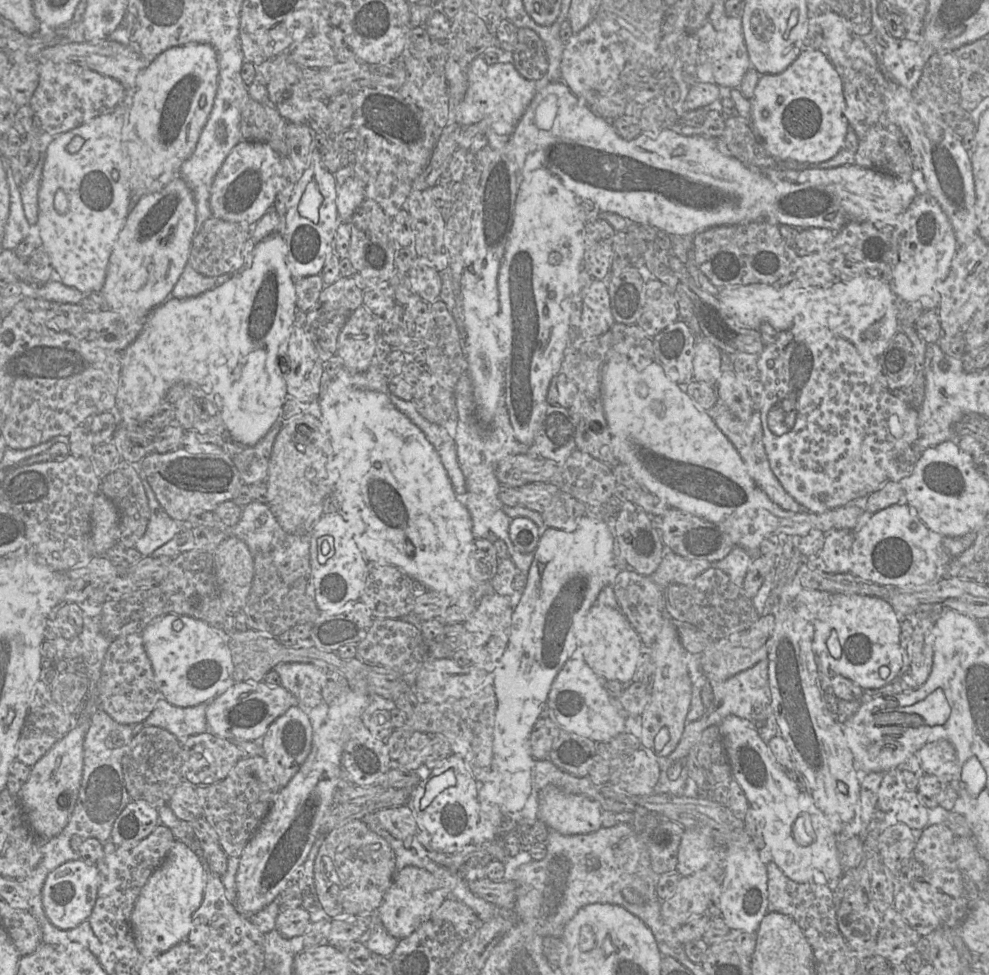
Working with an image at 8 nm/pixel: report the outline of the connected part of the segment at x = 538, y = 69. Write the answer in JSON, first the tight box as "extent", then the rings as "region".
{"extent":[513,28,548,81],"region":[[[530,28],[517,29],[517,43],[513,51],[513,64],[526,79],[536,81],[546,76],[548,58],[543,41]]]}

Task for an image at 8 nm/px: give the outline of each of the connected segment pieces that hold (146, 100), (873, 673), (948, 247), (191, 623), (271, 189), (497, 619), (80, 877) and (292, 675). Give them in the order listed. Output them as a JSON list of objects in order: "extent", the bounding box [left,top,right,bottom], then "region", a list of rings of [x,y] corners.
[{"extent":[111,43,218,196],"region":[[[193,43],[168,48],[145,66],[124,102],[111,113],[123,116],[123,144],[130,158],[131,195],[144,196],[159,191],[179,175],[182,163],[193,153],[211,112],[218,86],[218,60],[209,44]]]},{"extent":[812,594,902,690],"region":[[[832,594],[829,603],[819,612],[813,622],[812,645],[816,659],[827,663],[834,674],[852,680],[863,690],[879,689],[890,683],[902,667],[901,620],[902,617],[887,599],[868,595]]]},{"extent":[889,193,958,310],"region":[[[918,193],[893,227],[889,264],[892,289],[898,301],[919,304],[924,310],[937,310],[939,284],[949,273],[958,242],[952,225],[938,202],[928,193]]]},{"extent":[140,613,233,707],"region":[[[168,613],[156,619],[140,633],[150,659],[161,697],[178,707],[209,703],[217,695],[219,684],[232,678],[233,662],[228,642],[224,641],[209,623],[187,615]]]},{"extent":[210,140,280,226],"region":[[[241,140],[232,148],[213,179],[210,189],[211,217],[254,226],[272,207],[280,176],[279,153],[265,142]]]},{"extent":[461,593,514,673],"region":[[[488,593],[480,600],[473,616],[463,623],[464,643],[461,648],[468,652],[473,664],[488,673],[492,673],[499,666],[503,657],[508,644],[514,610],[510,597]]]},{"extent":[42,859,100,930],"region":[[[81,859],[63,863],[48,874],[42,888],[43,907],[49,921],[57,928],[69,930],[88,921],[93,910],[100,883],[96,864]]]},{"extent":[273,662,328,708],"region":[[[300,662],[280,663],[280,664],[277,664],[273,669],[280,676],[281,685],[284,688],[286,688],[290,693],[292,693],[295,696],[295,698],[297,699],[297,702],[298,702],[297,705],[300,705],[303,708],[312,708],[323,702],[322,689],[321,689],[322,676],[324,674],[324,672],[328,672],[328,671],[324,671],[322,668],[320,668],[314,664],[311,664],[311,663],[300,663]]]}]

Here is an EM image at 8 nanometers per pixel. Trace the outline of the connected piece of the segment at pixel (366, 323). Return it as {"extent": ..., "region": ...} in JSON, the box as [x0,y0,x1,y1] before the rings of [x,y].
{"extent":[337,305,376,373],"region":[[[361,305],[351,313],[339,333],[337,355],[343,360],[346,370],[361,373],[374,363],[376,343],[375,317],[364,305]]]}

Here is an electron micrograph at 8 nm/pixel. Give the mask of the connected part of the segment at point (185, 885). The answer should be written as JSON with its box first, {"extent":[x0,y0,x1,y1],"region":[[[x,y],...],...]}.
{"extent":[131,840,204,957],"region":[[[175,840],[165,859],[142,887],[131,914],[131,931],[142,956],[155,957],[187,939],[204,888],[204,872],[198,856],[185,843]]]}

